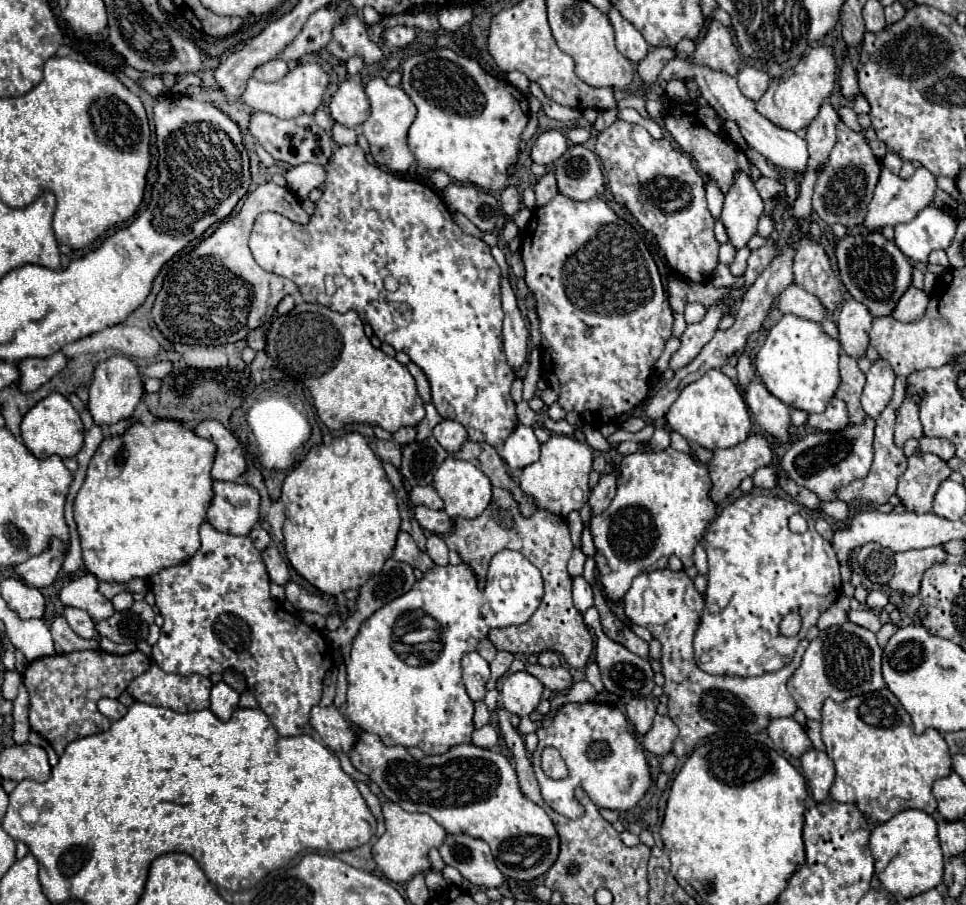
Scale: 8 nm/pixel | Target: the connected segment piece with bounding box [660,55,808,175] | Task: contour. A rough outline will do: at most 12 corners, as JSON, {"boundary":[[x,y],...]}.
{"boundary":[[666,63],[666,81],[696,77],[720,117],[738,123],[746,143],[778,169],[806,173],[802,137],[772,125],[734,77]]}

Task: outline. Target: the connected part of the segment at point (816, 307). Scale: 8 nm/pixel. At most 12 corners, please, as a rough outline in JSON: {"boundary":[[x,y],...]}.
{"boundary":[[788,285],[778,311],[824,321],[824,307],[802,287]]}

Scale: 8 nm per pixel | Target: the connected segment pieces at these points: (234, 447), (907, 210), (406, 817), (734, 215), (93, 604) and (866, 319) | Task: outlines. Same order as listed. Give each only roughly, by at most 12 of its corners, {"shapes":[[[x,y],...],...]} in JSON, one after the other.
{"shapes":[[[220,421],[196,435],[216,445],[212,477],[236,481],[246,471],[240,443]],[[880,165],[862,225],[878,231],[914,219],[932,203],[936,177],[924,167],[900,179]],[[382,805],[386,833],[374,843],[378,869],[406,883],[430,869],[446,839],[426,813]],[[744,173],[726,195],[720,221],[746,247],[764,203]],[[90,573],[68,581],[64,605],[88,611],[92,621],[114,615]],[[856,299],[838,315],[838,341],[854,359],[866,355],[872,315]]]}

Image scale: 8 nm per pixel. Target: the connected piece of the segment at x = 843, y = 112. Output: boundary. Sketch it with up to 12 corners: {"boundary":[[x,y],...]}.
{"boundary":[[848,107],[838,111],[841,120],[852,130],[861,127],[856,113]]}

